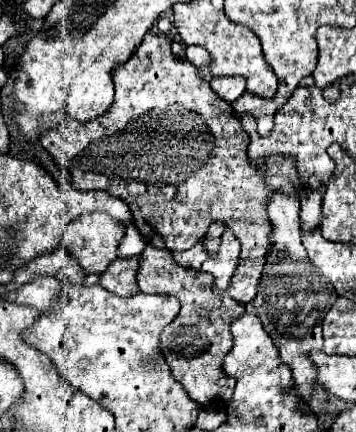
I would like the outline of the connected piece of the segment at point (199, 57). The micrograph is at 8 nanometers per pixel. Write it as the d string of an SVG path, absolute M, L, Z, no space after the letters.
M189 46L187 48L187 60L195 66L207 66L211 60L209 60L209 52L205 52L205 48L201 46Z

